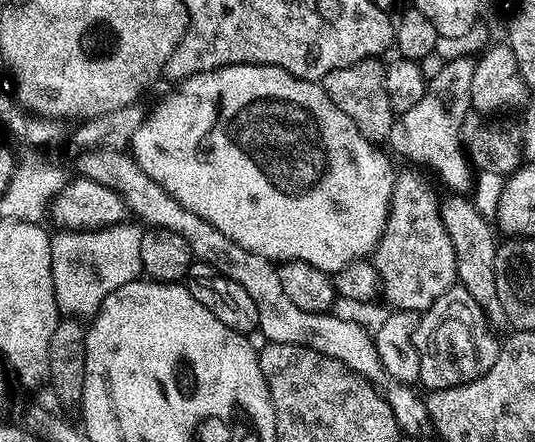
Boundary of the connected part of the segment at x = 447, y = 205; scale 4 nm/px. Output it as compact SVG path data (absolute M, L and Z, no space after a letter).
M446 195L443 201L441 198L440 214L444 231L448 233L448 239L452 241L452 247L456 253L457 284L462 285L464 291L468 291L468 295L472 295L472 299L482 308L491 326L498 327L498 324L506 321L506 316L504 307L500 307L500 299L496 295L494 260L498 245L496 240L494 241L496 233L491 222L483 217L473 200L462 195Z

